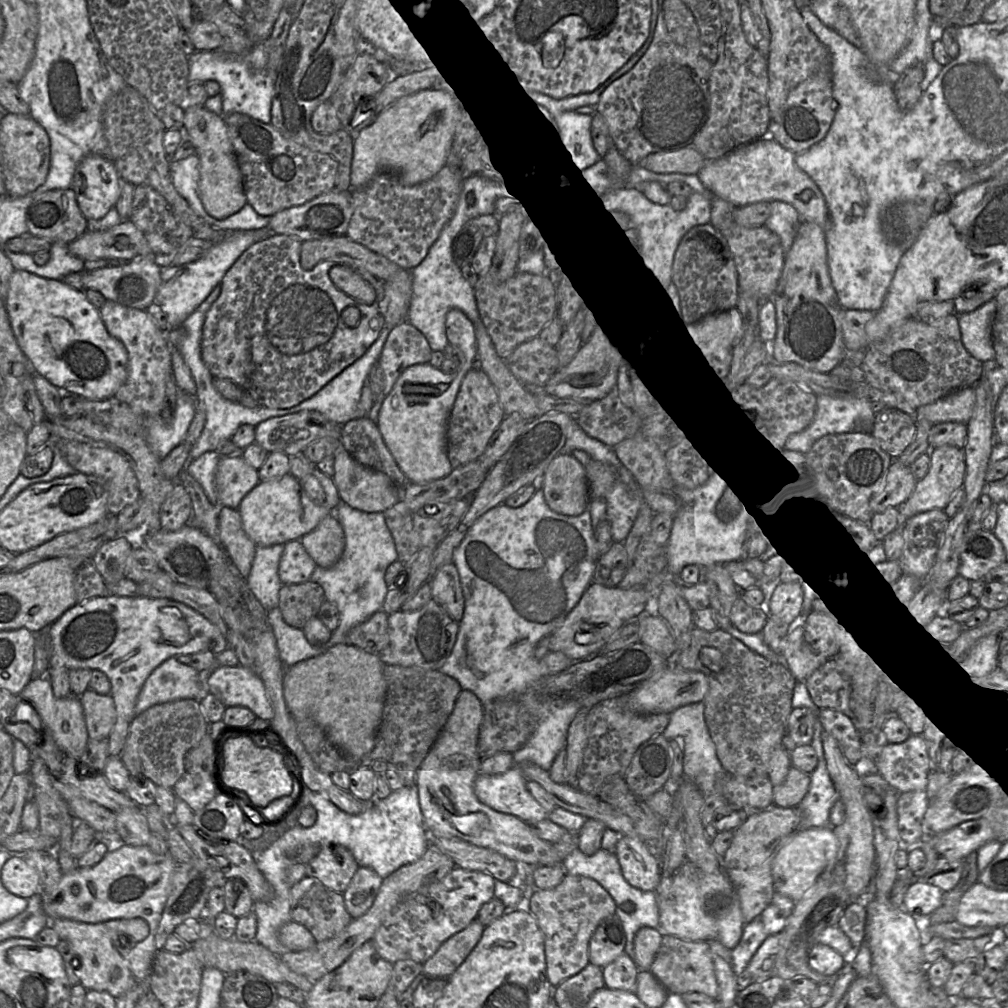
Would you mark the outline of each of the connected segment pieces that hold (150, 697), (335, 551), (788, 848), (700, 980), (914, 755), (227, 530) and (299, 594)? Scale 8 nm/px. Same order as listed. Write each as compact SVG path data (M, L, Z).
M175 657L162 662L144 682L137 697L134 716L148 708L180 699L201 701L208 693L208 671L198 672Z
M330 514L314 530L304 535L300 542L318 567L330 568L343 555L345 534L336 516Z
M831 826L799 829L777 850L771 871L774 891L798 902L818 881L825 871L830 871L838 851L838 840Z
M664 934L649 971L669 993L682 995L698 992L711 998L718 998L718 983L714 973L712 954L706 941L692 941Z
M911 735L905 742L898 744L886 743L876 758L876 771L899 793L925 791L928 783L929 765L928 746L922 735Z
M220 506L218 510L219 544L245 579L249 576L256 544L246 534L237 509Z
M316 582L283 584L279 590L278 608L289 626L303 629L312 617L317 616L325 600L323 588Z

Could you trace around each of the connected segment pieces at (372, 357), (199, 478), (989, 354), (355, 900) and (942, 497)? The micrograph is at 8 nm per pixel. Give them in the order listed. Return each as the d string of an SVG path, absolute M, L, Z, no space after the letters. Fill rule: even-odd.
M384 326L380 335L376 341L371 345L371 347L366 351L366 353L356 360L353 364L345 368L340 374L333 378L329 383L327 383L321 390L319 390L311 398L304 400L300 404L285 409L271 409L275 411L298 411L302 410L315 410L323 415L325 415L331 422L343 425L346 422L359 418L359 402L362 394L362 388L366 382L371 368L375 363L379 361L379 357L382 353L383 347L386 343L386 340L391 332L393 327Z
M216 450L208 451L190 461L185 467L185 470L202 486L208 500L213 505L219 505L215 472L221 457Z
M990 300L972 312L958 315L962 343L982 363L995 359L991 334L995 311L996 303Z
M359 867L349 886L342 893L345 907L351 917L362 916L373 904L383 878L372 868Z
M940 446L929 451L930 467L927 474L917 481L909 498L898 507L901 524L912 516L933 509L943 510L952 496L963 486L966 464L963 450L954 446Z

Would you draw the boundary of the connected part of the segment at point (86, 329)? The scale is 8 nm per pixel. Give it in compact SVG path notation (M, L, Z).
M15 270L4 301L17 344L34 373L45 377L62 393L89 400L114 396L127 377L128 353L121 341L111 336L84 290L25 270Z

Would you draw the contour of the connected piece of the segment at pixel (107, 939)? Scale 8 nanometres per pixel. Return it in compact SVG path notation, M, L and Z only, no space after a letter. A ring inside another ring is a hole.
M57 918L51 920L50 926L53 927L60 939L69 943L75 959L79 960L79 967L74 971L79 977L80 984L87 991L106 991L117 998L125 993L134 981L137 981L130 971L129 962L113 944L121 943L127 947L126 949L132 949L135 943L144 940L148 936L149 927L142 918L115 919L95 924Z

